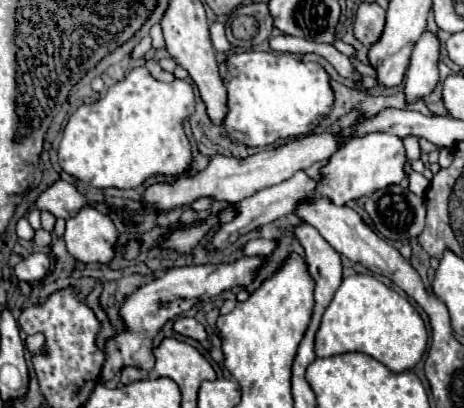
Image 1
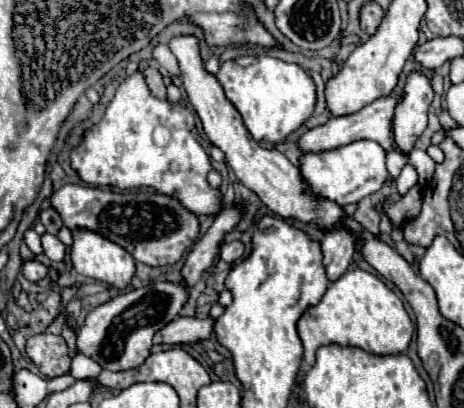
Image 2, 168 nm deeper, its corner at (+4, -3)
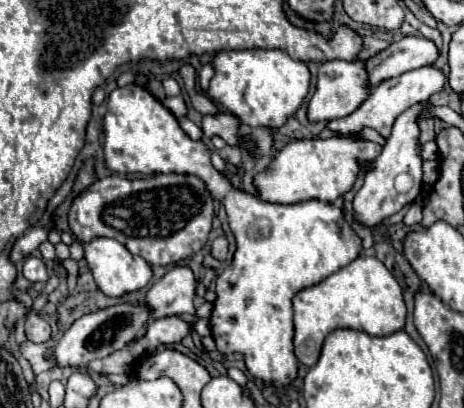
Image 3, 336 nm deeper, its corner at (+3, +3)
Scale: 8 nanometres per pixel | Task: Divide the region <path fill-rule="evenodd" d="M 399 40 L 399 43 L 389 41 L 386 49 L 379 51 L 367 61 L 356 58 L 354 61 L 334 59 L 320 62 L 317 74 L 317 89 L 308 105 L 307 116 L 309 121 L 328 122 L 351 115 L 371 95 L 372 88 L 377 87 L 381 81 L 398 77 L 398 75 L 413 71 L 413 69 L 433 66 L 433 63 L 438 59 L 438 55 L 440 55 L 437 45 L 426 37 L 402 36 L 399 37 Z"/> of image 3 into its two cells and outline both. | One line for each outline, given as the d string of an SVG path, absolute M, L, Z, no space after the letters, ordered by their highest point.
M402 36L399 40L399 43L389 41L386 49L367 60L371 88L407 71L433 66L440 55L437 45L426 37Z
M356 58L354 61L334 59L320 62L317 74L317 89L308 105L307 116L309 121L332 121L351 115L369 95L371 95L371 82L365 59Z

